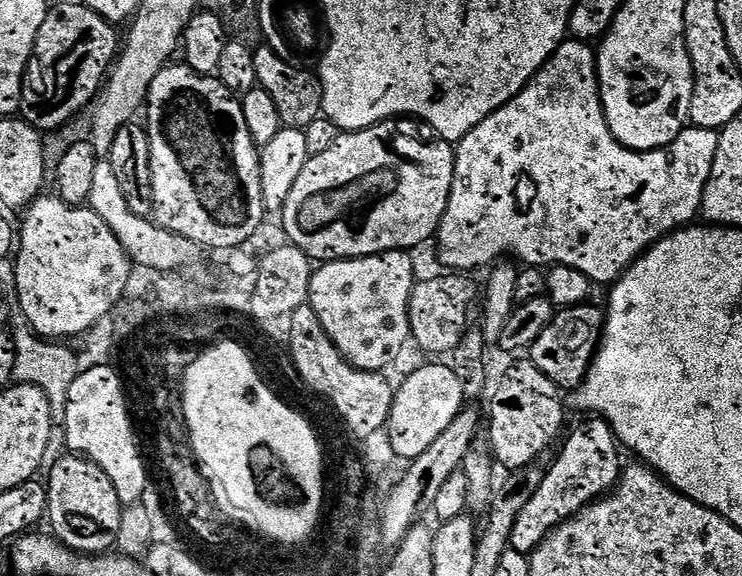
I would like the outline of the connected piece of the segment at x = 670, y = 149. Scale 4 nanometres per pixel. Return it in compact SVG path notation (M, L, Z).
M566 38L554 50L552 57L541 68L536 69L536 75L530 83L523 85L520 93L508 104L503 104L497 112L492 112L470 134L466 134L455 145L456 178L446 214L440 223L438 241L440 240L440 260L445 269L455 270L460 274L471 273L471 268L484 268L503 261L507 252L513 252L515 259L524 266L555 266L572 267L589 277L593 285L605 284L611 286L623 276L624 271L657 244L670 232L693 223L695 216L701 215L700 203L706 190L706 182L712 173L714 158L718 154L720 133L714 128L689 126L674 138L667 148L655 148L653 152L636 152L625 148L614 138L610 126L606 122L604 107L600 101L600 76L596 73L597 49L591 43L575 38Z

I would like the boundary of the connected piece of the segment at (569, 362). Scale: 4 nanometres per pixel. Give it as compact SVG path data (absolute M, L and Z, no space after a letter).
M583 304L559 311L528 350L528 358L562 390L579 389L588 374L604 331L603 309Z

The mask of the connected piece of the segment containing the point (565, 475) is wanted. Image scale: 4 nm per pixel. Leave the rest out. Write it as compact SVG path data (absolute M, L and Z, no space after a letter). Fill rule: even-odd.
M588 418L572 432L557 460L551 461L551 468L538 487L537 493L527 502L526 508L518 514L514 524L511 551L531 554L554 529L568 523L577 512L583 512L589 504L597 503L620 483L620 452L612 427L603 418Z

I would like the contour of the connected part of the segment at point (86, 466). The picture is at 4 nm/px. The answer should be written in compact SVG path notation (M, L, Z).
M78 454L61 455L51 463L49 470L46 516L56 539L81 554L99 555L113 549L124 505L106 472L92 460Z

